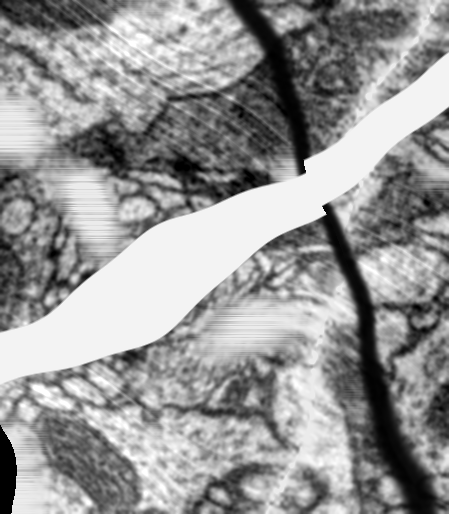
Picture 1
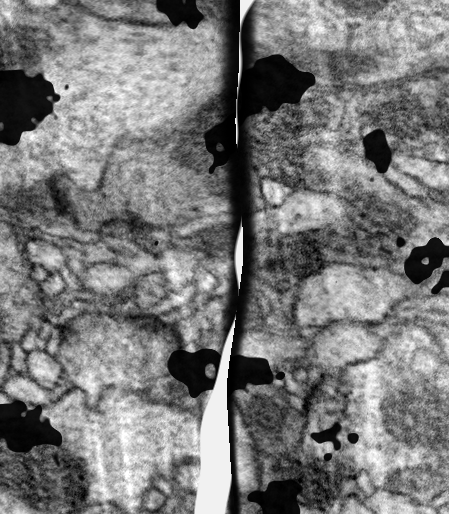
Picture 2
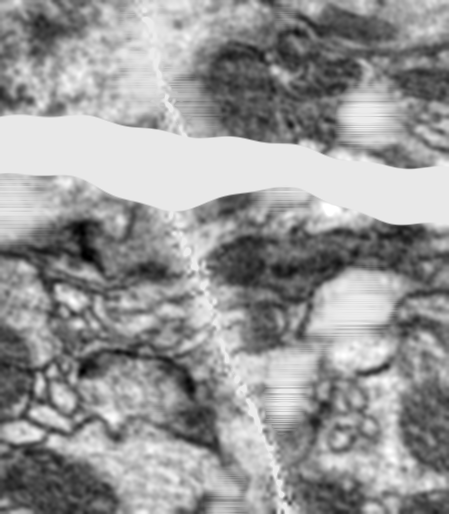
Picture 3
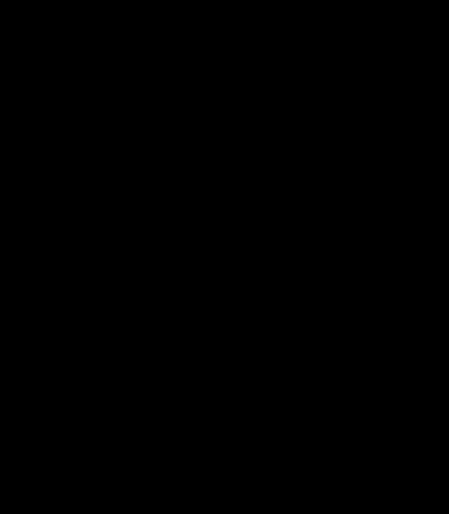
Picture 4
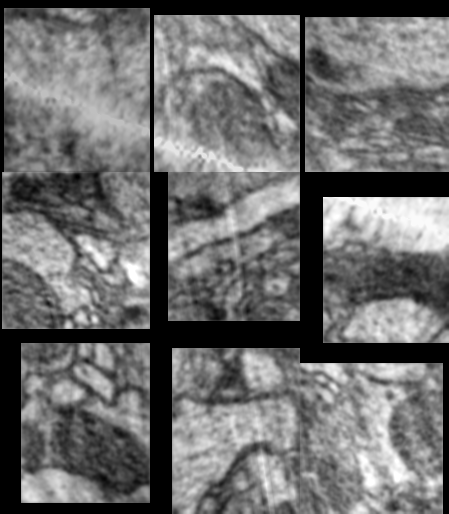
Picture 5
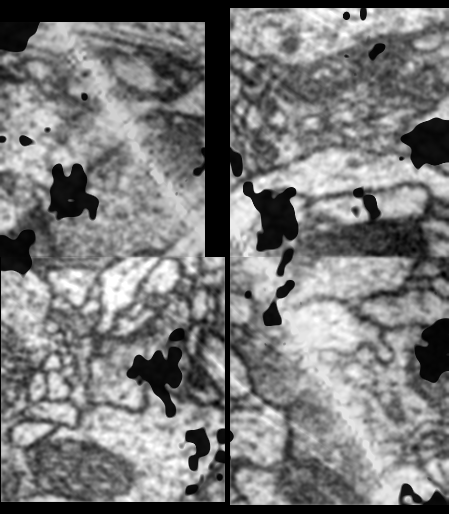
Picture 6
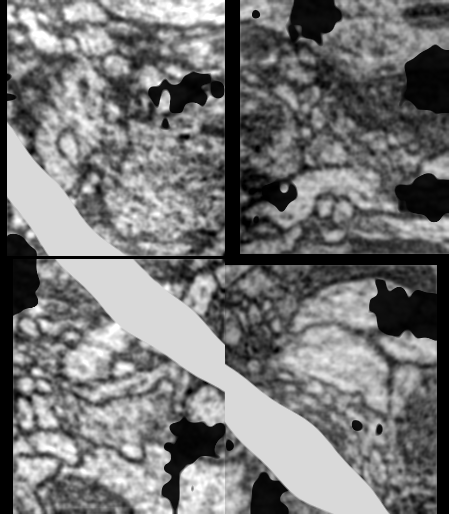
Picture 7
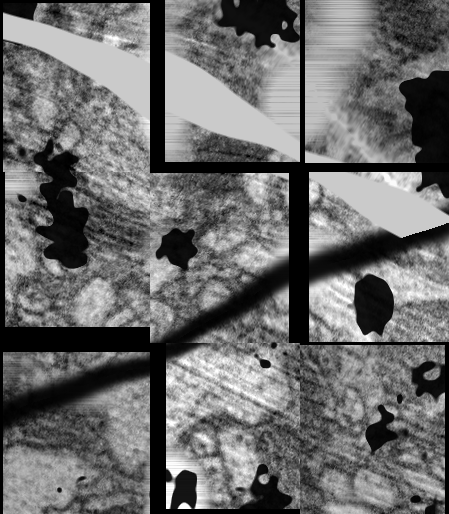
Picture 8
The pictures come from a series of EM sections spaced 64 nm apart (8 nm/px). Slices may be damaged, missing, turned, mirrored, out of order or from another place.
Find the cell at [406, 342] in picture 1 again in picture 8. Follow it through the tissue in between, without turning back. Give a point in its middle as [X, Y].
[397, 285]

